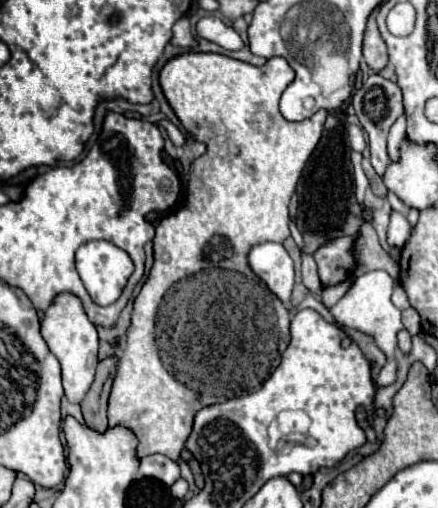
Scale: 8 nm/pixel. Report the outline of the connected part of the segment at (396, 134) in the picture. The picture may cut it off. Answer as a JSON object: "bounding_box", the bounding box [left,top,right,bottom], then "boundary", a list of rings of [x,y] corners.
{"bounding_box":[389,115,405,161],"boundary":[[[401,115],[389,131],[389,159],[391,161],[397,161],[399,145],[403,139],[405,139],[405,115]]]}

